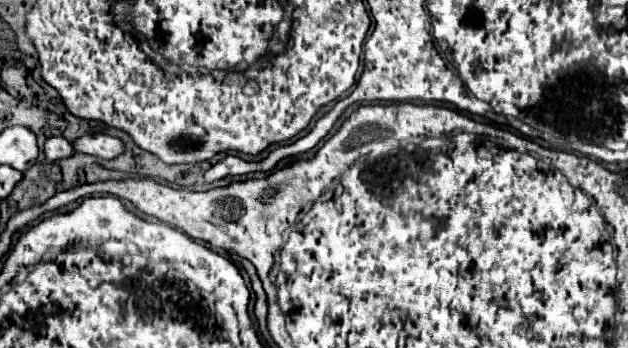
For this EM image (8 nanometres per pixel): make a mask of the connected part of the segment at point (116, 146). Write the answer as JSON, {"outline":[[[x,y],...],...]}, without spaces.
{"outline":[[[103,132],[81,136],[79,140],[73,142],[73,146],[75,146],[77,152],[91,154],[91,156],[105,158],[105,160],[113,160],[113,158],[117,158],[125,152],[123,140],[119,140],[115,136],[109,136],[109,134],[103,134]]]}

